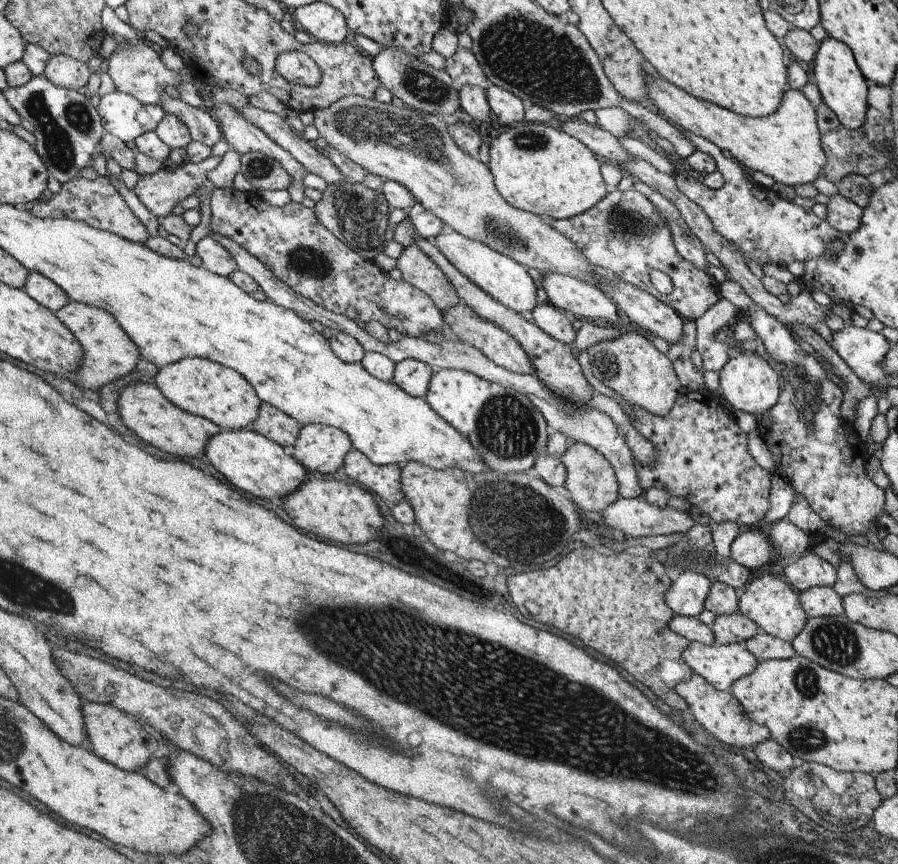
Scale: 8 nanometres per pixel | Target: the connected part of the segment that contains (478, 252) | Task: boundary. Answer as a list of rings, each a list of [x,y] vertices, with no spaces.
[[[444,229],[436,238],[438,250],[476,286],[479,286],[494,300],[511,308],[514,312],[533,312],[537,307],[536,286],[537,283],[528,274],[527,267],[518,264],[509,256],[502,255],[498,251],[486,246],[483,242],[469,239],[459,232]]]

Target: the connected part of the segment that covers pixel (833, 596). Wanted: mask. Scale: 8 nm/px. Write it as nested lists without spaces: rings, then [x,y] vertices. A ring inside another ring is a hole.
[[[815,586],[799,594],[804,612],[809,617],[835,617],[845,614],[843,597],[834,587]]]

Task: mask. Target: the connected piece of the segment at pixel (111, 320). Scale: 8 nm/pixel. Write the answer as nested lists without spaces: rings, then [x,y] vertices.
[[[70,301],[56,315],[75,334],[81,347],[85,349],[85,359],[81,362],[81,367],[68,380],[71,389],[74,384],[79,384],[79,387],[98,390],[110,380],[126,376],[135,369],[138,356],[141,355],[138,354],[139,348],[120,328],[120,324],[116,322],[117,317],[110,312],[86,303]]]

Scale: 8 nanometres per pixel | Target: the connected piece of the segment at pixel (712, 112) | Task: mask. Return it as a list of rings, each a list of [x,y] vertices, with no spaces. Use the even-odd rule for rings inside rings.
[[[652,69],[645,74],[645,85],[651,105],[670,124],[703,136],[720,150],[728,150],[747,171],[762,171],[772,176],[775,182],[793,187],[813,183],[822,175],[827,158],[821,145],[815,107],[801,90],[788,88],[777,111],[764,117],[748,117],[696,98]]]

